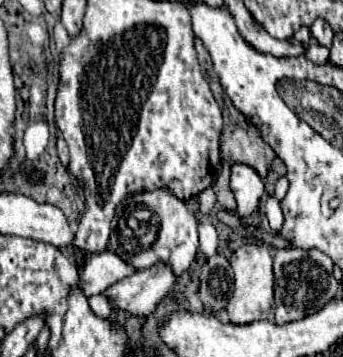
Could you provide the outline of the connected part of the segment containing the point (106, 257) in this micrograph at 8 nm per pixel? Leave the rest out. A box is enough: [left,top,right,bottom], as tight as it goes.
[79,251,135,297]

